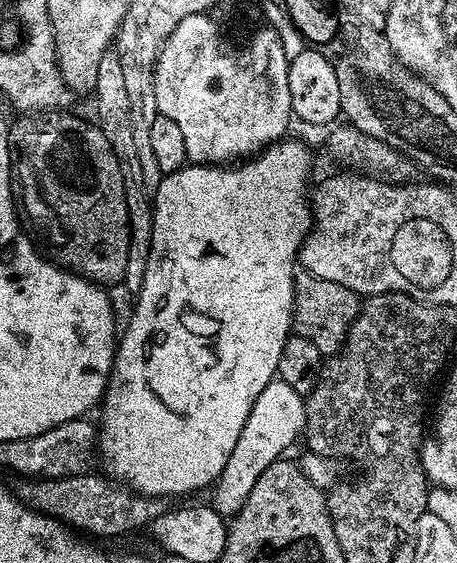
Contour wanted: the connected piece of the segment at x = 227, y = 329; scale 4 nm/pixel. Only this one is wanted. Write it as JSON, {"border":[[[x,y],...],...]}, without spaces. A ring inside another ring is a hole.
{"border":[[[284,139],[276,141],[273,145],[268,145],[262,153],[256,153],[250,159],[242,163],[231,163],[226,167],[223,165],[197,165],[188,163],[175,173],[166,174],[159,184],[153,189],[153,235],[151,236],[151,246],[149,247],[149,263],[145,263],[145,279],[141,283],[141,291],[134,298],[135,310],[131,313],[131,318],[127,321],[127,330],[122,330],[115,347],[115,361],[111,365],[111,376],[107,379],[107,389],[103,393],[101,410],[103,409],[103,422],[97,425],[97,457],[107,470],[108,478],[114,479],[118,484],[125,485],[135,493],[140,493],[146,497],[183,497],[186,493],[195,493],[198,489],[210,490],[218,481],[221,471],[225,471],[225,463],[229,463],[229,455],[233,455],[233,447],[237,447],[237,438],[241,436],[241,430],[245,427],[245,419],[249,419],[249,411],[253,411],[253,403],[257,403],[257,395],[265,391],[269,382],[276,380],[279,371],[279,360],[281,351],[285,347],[288,337],[293,333],[293,322],[295,319],[295,274],[297,272],[297,262],[299,260],[299,248],[303,245],[303,240],[313,228],[313,209],[309,204],[309,185],[307,180],[311,177],[311,153],[299,141]]]}

